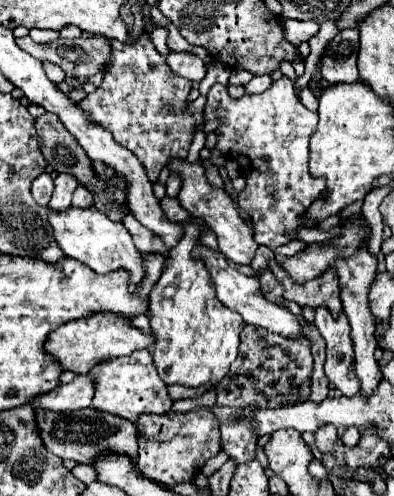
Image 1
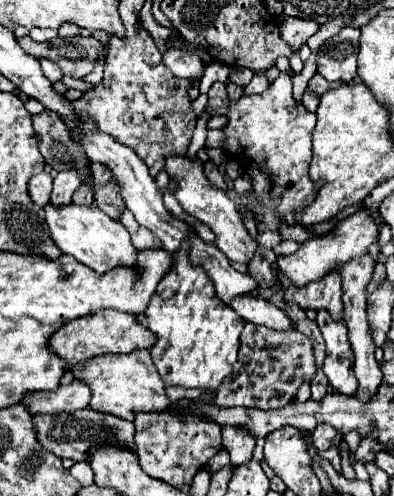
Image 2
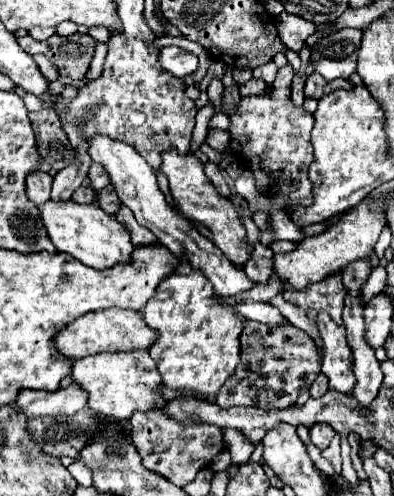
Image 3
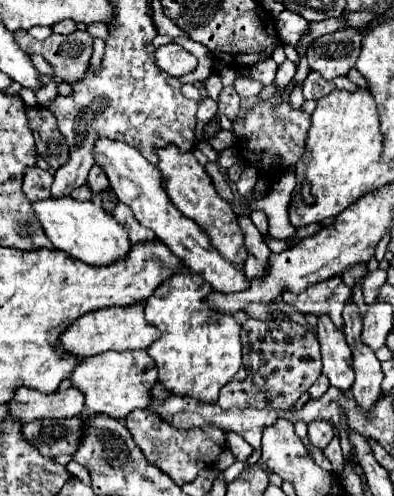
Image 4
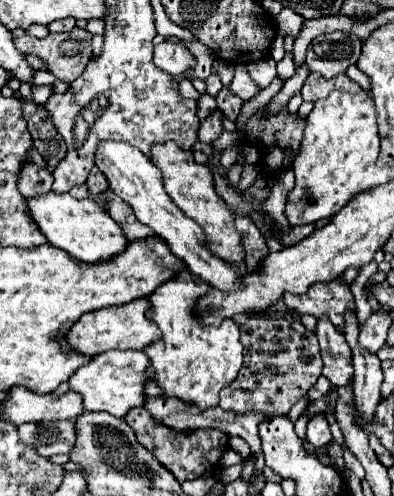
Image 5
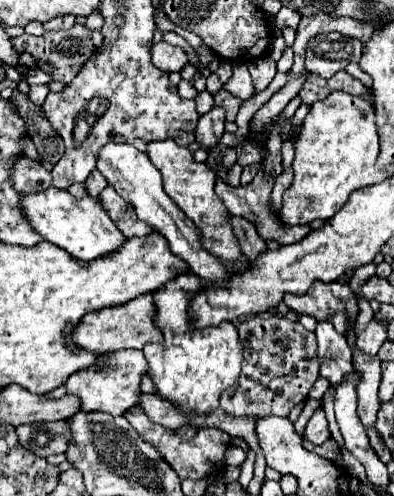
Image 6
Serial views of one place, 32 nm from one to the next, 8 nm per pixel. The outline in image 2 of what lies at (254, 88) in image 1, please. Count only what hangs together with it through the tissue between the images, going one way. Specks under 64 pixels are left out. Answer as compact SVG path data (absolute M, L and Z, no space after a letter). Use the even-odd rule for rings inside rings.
M254 76L254 78L248 82L248 86L244 88L244 94L260 94L260 92L264 92L268 86L270 86L270 82L268 82L266 76Z

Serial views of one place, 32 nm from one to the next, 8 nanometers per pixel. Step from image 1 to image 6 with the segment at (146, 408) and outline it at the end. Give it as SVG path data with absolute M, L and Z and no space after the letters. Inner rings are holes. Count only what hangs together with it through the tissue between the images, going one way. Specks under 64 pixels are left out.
M116 350L102 354L96 364L78 370L66 382L68 394L76 394L82 400L84 412L108 412L122 416L132 406L140 404L140 380L148 374L148 362L142 350Z

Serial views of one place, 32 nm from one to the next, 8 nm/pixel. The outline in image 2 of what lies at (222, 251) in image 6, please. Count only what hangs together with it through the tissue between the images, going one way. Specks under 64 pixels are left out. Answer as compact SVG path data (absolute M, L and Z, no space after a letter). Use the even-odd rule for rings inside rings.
M168 156L166 160L166 172L170 176L170 180L176 180L178 182L178 188L176 188L176 200L180 202L180 206L190 214L194 216L196 220L204 222L214 234L216 234L216 246L226 254L226 258L230 262L242 262L242 264L248 264L258 248L256 240L248 234L242 218L240 218L240 212L236 210L234 202L218 188L214 188L208 178L204 176L204 166L200 160L188 160L188 158L182 158L182 156Z

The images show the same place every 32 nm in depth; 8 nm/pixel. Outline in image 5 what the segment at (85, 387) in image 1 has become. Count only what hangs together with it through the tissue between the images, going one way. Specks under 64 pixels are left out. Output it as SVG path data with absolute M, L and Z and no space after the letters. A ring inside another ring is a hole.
M12 388L8 400L4 400L4 418L20 426L24 422L42 422L42 420L66 420L76 418L84 412L82 396L68 390L62 396L38 394L28 388Z

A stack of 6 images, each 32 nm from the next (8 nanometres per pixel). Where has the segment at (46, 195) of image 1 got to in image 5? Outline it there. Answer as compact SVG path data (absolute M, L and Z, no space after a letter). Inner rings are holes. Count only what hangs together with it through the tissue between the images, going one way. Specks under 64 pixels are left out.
M34 162L26 164L22 168L22 174L20 174L20 192L26 196L26 198L36 198L36 196L44 196L50 192L52 188L52 174L40 166L36 166Z

